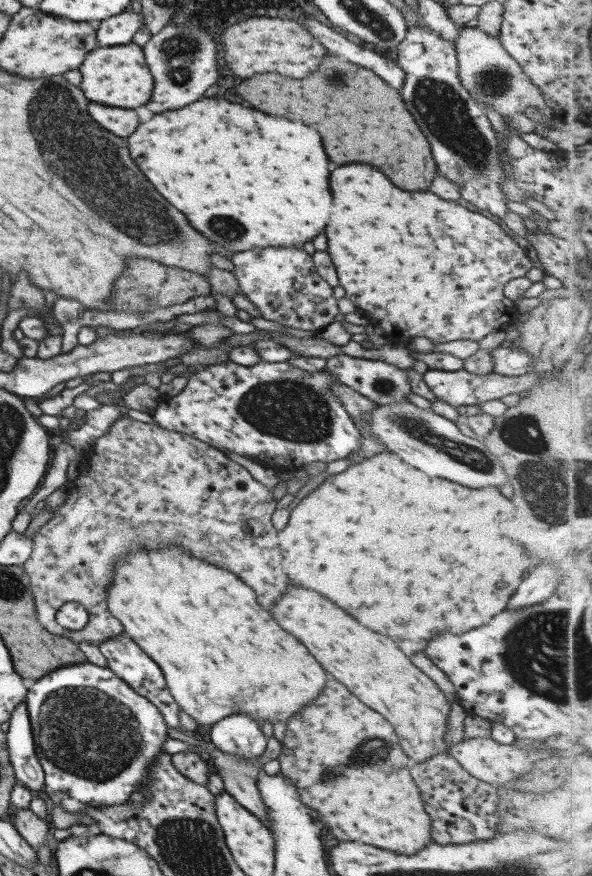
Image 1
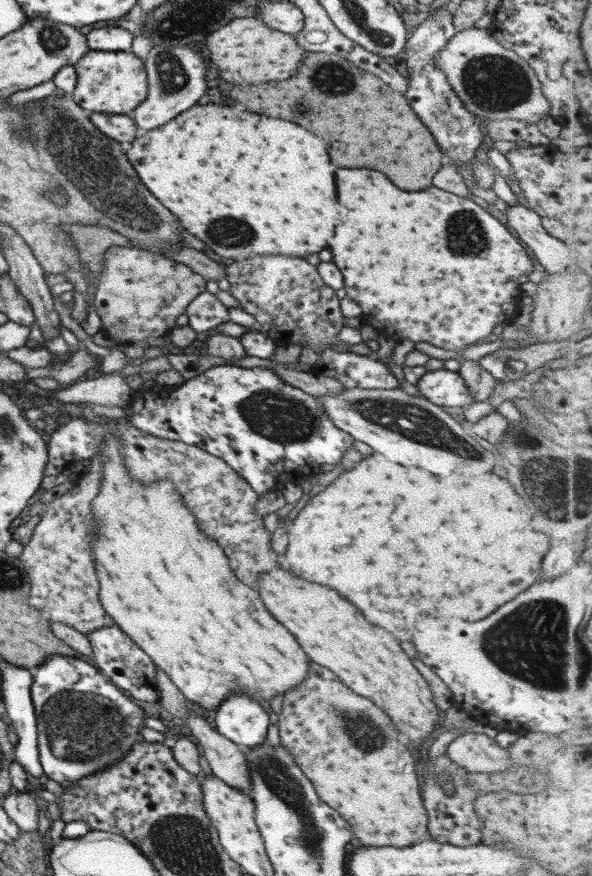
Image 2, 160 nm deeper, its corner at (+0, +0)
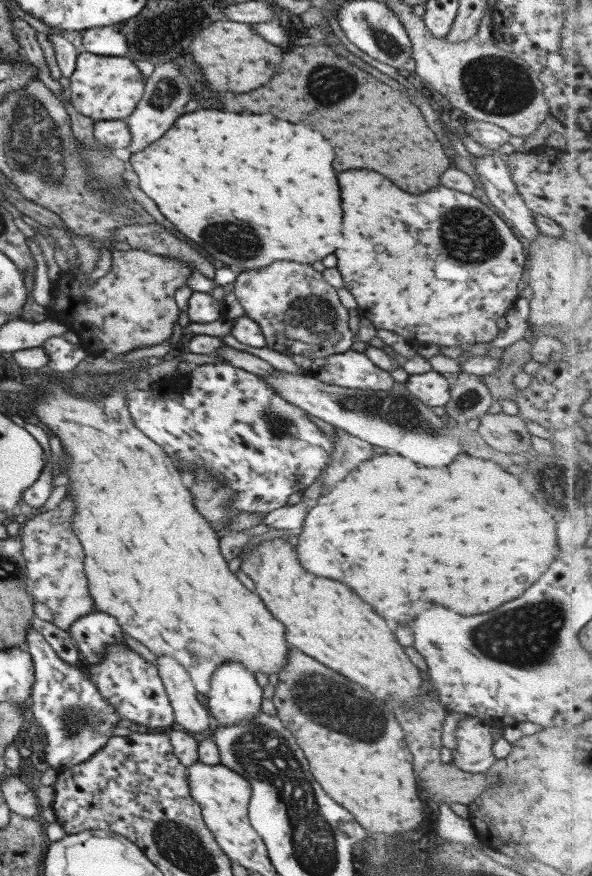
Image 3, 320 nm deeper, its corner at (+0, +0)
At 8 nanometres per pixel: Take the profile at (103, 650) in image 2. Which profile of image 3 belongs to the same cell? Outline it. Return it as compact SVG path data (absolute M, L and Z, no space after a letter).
M97 610L74 620L67 631L82 662L98 663L109 645L125 645L115 618Z

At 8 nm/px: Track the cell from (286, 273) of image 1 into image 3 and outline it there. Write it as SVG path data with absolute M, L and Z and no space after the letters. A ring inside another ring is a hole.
M273 262L265 268L243 270L236 272L234 288L232 290L237 302L241 304L245 315L253 322L259 325L261 334L266 341L266 347L285 355L301 355L311 360L316 358L325 358L329 355L345 352L353 344L351 341L351 330L347 327L347 308L344 308L337 298L335 288L332 288L323 280L321 273L315 272L311 266L295 262ZM306 296L321 296L325 298L333 310L335 310L335 328L333 332L326 336L322 344L305 344L299 340L291 340L284 336L283 318L285 312L289 310L291 302L296 298L305 298Z

